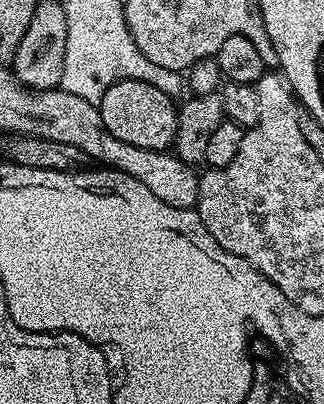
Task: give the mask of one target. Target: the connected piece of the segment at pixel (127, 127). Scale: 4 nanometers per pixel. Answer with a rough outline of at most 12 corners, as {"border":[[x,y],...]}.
{"border":[[115,82],[103,127],[131,147],[165,151],[178,106],[150,83]]}

